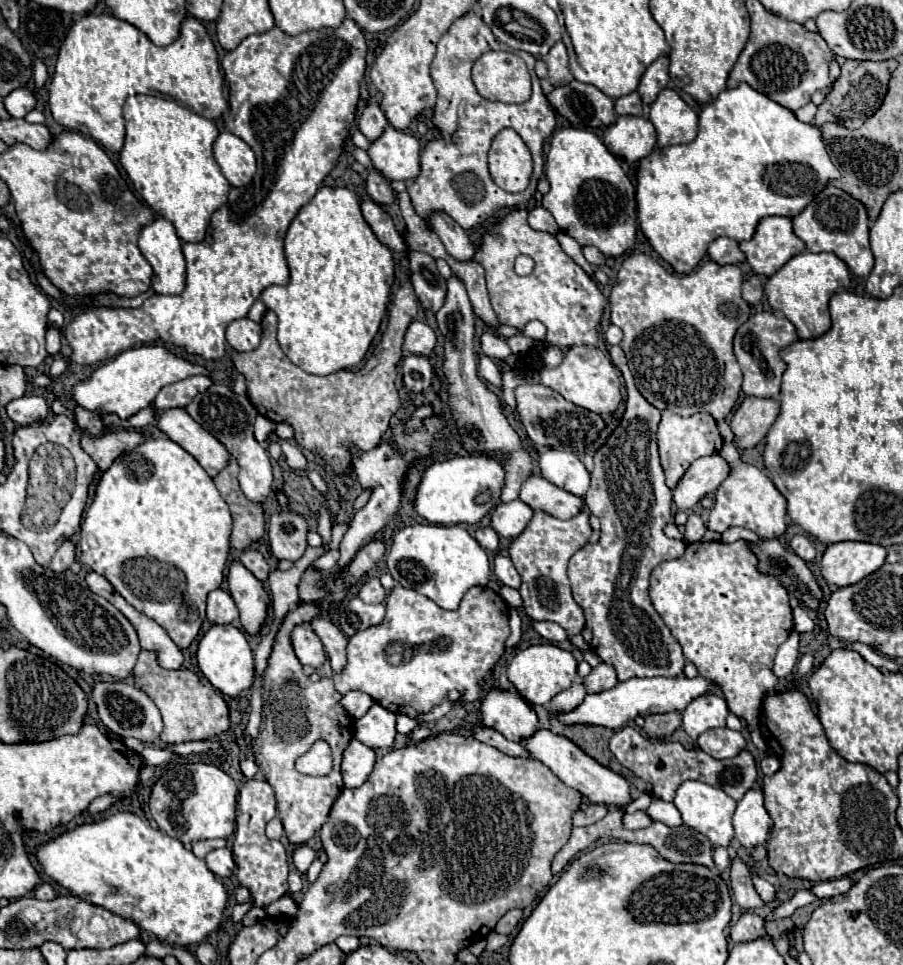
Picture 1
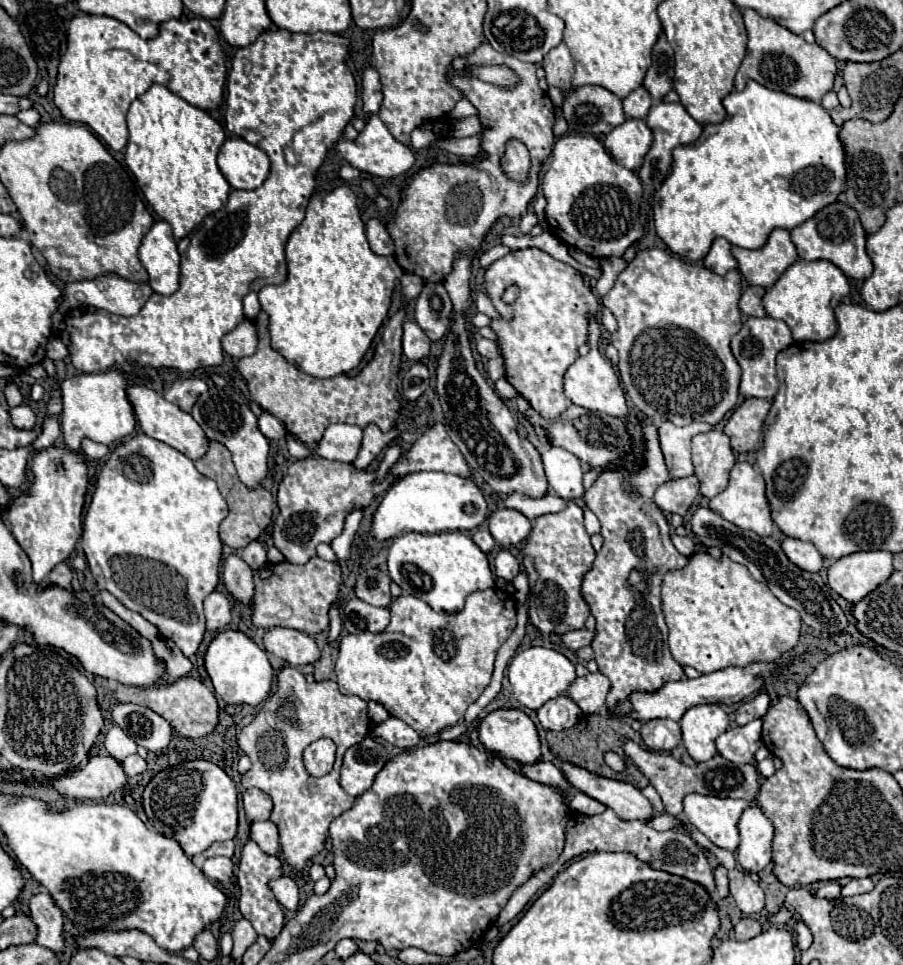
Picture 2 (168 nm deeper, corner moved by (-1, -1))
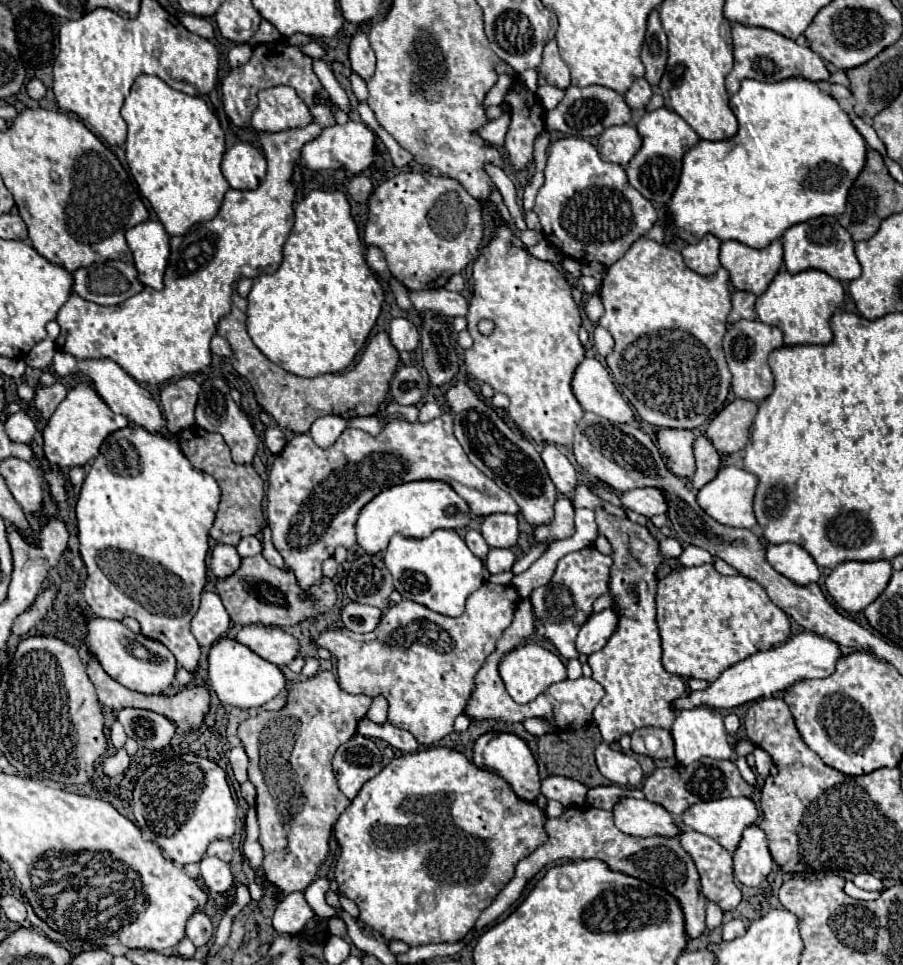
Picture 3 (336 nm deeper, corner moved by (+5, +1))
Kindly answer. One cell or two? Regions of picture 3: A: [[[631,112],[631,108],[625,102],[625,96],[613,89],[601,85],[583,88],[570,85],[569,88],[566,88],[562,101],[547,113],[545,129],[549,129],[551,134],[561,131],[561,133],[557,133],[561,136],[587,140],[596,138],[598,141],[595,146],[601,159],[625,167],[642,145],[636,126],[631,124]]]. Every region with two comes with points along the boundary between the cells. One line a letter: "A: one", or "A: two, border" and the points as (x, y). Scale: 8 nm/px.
A: two, border (630, 123), (608, 126), (597, 138)

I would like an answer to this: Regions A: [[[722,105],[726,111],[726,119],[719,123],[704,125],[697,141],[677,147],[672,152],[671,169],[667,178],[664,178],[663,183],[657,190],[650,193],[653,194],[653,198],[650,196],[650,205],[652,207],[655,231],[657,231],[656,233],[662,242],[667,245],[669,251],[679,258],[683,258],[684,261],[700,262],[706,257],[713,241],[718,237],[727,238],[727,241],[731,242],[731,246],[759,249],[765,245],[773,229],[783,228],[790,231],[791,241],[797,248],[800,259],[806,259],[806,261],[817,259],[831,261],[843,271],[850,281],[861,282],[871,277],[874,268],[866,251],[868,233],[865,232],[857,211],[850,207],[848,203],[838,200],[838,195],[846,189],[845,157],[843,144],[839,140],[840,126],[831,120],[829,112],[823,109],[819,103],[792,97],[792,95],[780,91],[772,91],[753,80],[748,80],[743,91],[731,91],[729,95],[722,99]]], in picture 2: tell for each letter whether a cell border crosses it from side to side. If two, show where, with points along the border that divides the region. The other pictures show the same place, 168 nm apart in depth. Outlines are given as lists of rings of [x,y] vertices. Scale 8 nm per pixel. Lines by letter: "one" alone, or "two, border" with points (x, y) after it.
A: two, border (837, 200), (826, 204), (790, 231)

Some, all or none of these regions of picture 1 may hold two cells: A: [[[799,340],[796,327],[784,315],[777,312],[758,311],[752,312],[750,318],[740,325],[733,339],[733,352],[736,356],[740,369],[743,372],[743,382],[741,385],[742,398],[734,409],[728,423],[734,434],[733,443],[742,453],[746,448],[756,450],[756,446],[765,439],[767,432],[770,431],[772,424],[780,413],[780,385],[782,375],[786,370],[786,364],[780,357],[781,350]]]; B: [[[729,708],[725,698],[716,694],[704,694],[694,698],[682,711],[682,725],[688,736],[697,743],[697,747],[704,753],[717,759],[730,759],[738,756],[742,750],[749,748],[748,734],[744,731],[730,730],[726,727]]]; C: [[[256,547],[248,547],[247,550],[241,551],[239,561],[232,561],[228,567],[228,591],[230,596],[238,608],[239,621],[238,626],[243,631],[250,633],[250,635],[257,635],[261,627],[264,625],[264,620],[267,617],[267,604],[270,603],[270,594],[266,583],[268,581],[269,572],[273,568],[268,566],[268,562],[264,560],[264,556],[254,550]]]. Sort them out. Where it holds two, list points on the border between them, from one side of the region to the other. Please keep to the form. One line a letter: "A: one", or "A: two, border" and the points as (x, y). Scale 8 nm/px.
A: two, border (742, 396), (770, 397), (778, 401)
B: two, border (725, 727), (710, 728), (703, 731), (694, 740)
C: two, border (239, 560), (252, 572), (265, 584)

